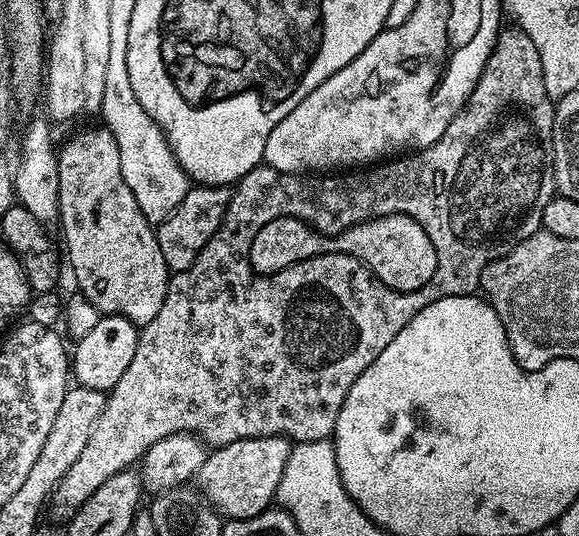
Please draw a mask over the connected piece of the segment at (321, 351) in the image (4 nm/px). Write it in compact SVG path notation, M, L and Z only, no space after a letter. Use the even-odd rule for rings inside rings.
M516 25L502 26L497 33L497 40L493 46L491 57L471 93L471 97L463 105L463 109L453 118L451 125L429 147L423 147L416 153L406 154L404 157L394 158L392 161L382 162L380 165L370 166L368 169L358 170L356 173L345 173L340 177L334 177L332 174L325 173L306 173L304 175L292 175L276 171L274 167L258 165L251 169L243 178L238 179L232 188L229 196L229 204L225 210L223 221L219 229L203 245L203 249L195 257L195 261L186 271L178 271L170 278L169 292L165 294L163 309L150 323L144 324L140 328L135 345L135 357L131 357L131 365L123 372L123 377L114 385L112 391L108 392L105 400L105 408L101 416L95 421L95 429L91 429L91 437L87 437L87 445L83 453L79 453L75 465L67 469L67 473L57 482L57 488L53 490L51 496L52 506L57 506L65 514L65 517L72 516L73 512L78 511L107 481L107 477L115 477L115 473L128 471L134 465L140 464L145 458L147 449L155 445L155 441L163 441L163 437L171 437L175 433L188 431L189 434L197 436L204 441L210 448L225 447L231 441L240 439L254 439L255 437L275 437L283 435L293 443L306 443L307 441L319 441L320 439L329 439L335 429L335 421L339 417L339 409L343 409L343 401L355 385L359 373L395 341L395 333L415 317L427 305L439 301L443 297L452 295L471 295L481 286L481 274L483 269L492 261L500 259L519 241L531 237L535 232L542 230L541 214L550 199L555 195L555 184L553 182L553 113L555 110L555 100L547 93L547 85L543 85L543 61L539 61L539 49L535 49L535 41L527 37L520 27ZM281 215L296 215L310 227L325 233L328 227L332 225L333 218L347 219L346 222L354 223L367 219L372 219L379 215L409 215L418 223L423 225L427 237L431 237L435 245L437 254L437 268L427 285L423 285L418 291L393 291L383 281L379 281L376 275L365 266L361 260L356 259L354 255L338 255L336 253L326 253L316 255L313 259L304 259L287 269L283 269L274 275L259 275L249 264L249 254L251 253L251 241L255 241L255 233L267 225L267 221L275 221Z

